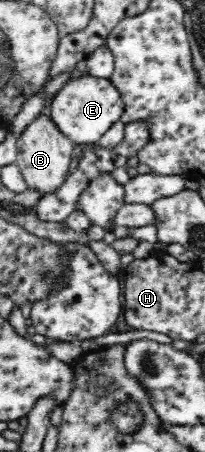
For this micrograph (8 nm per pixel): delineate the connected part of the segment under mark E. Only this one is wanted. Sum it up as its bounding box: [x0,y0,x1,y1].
[50,74,125,144]

